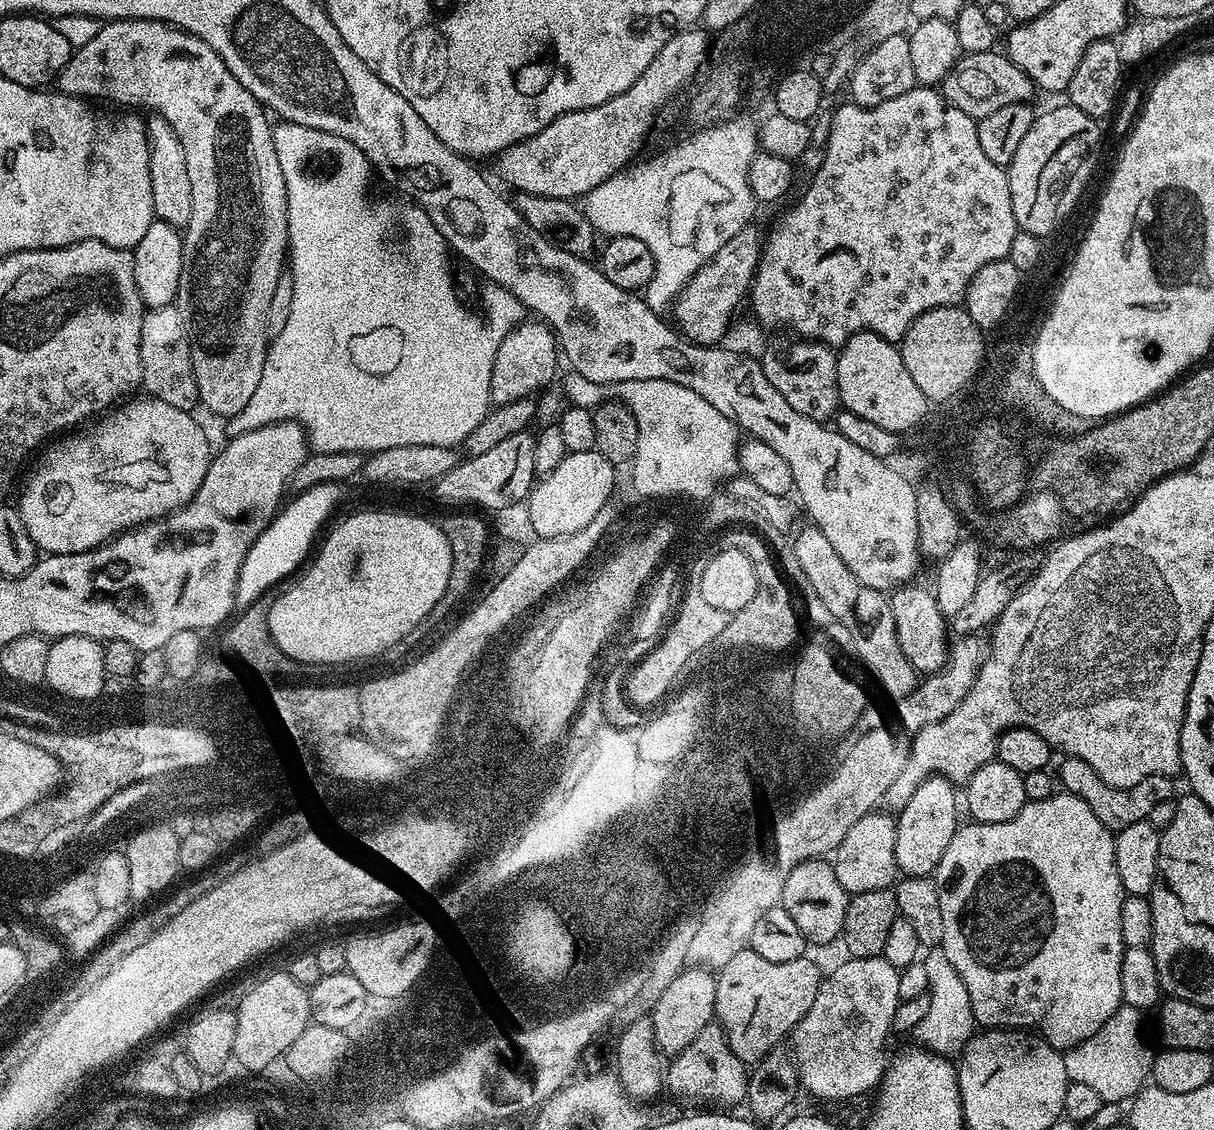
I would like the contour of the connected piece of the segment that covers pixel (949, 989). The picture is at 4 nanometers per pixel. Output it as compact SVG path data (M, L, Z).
M943 948L927 949L922 962L926 966L930 1014L926 1014L926 1018L922 1018L922 1022L918 1022L914 1029L915 1043L929 1052L952 1058L963 1052L965 1044L972 1039L978 1028L970 1006L970 994L966 994L966 982L958 978L958 970L950 966L950 958L946 958Z

